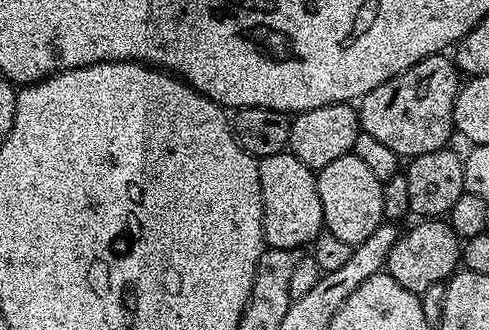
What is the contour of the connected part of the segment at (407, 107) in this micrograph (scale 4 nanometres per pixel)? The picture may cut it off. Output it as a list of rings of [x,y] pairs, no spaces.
[[[445,54],[428,57],[362,96],[356,107],[361,130],[388,145],[399,157],[443,150],[450,135],[455,134],[454,102],[459,86],[460,72],[453,58]]]

